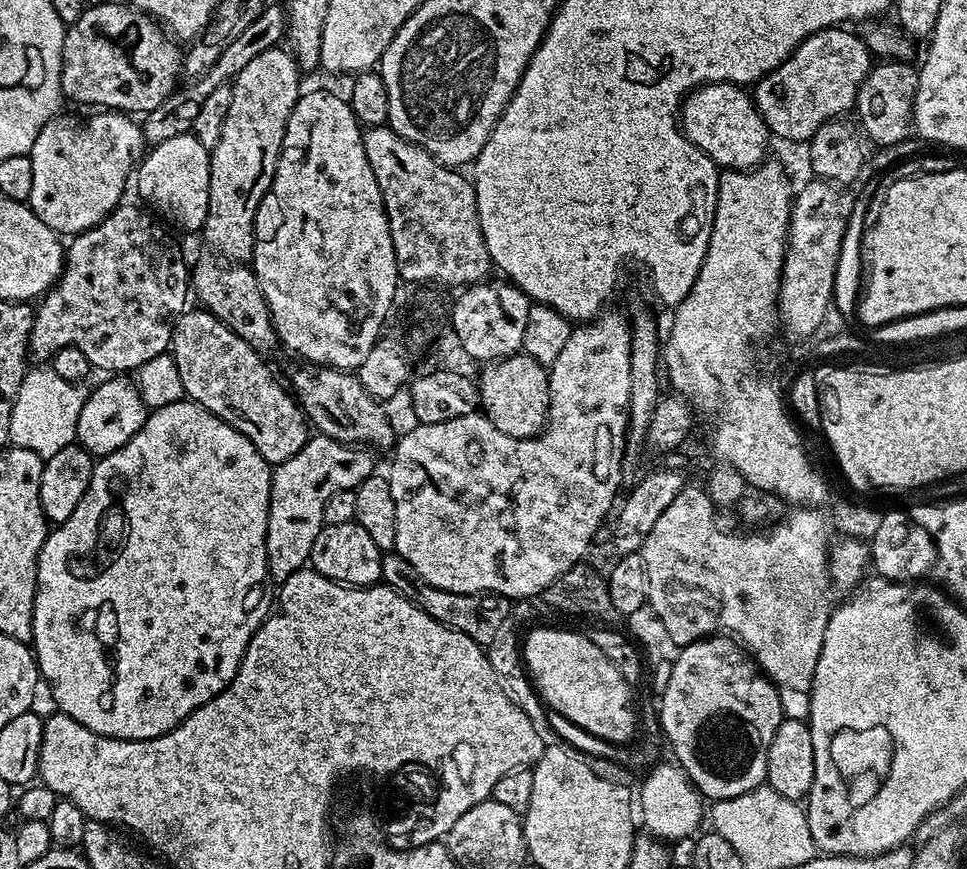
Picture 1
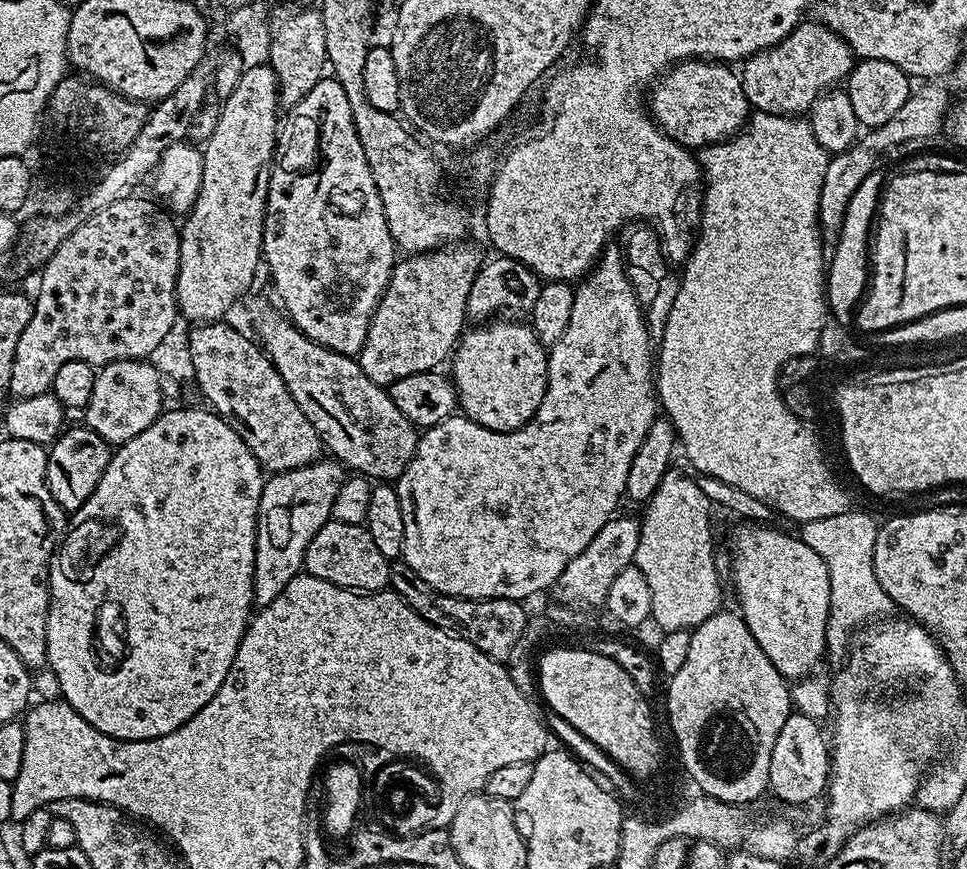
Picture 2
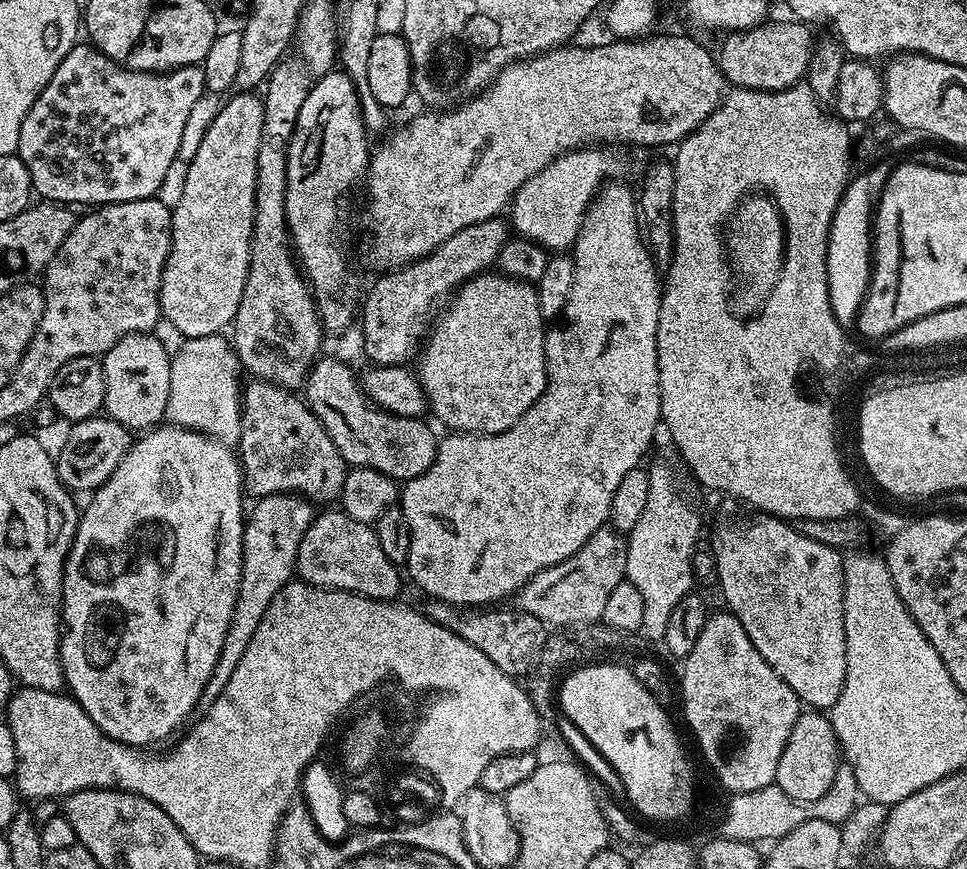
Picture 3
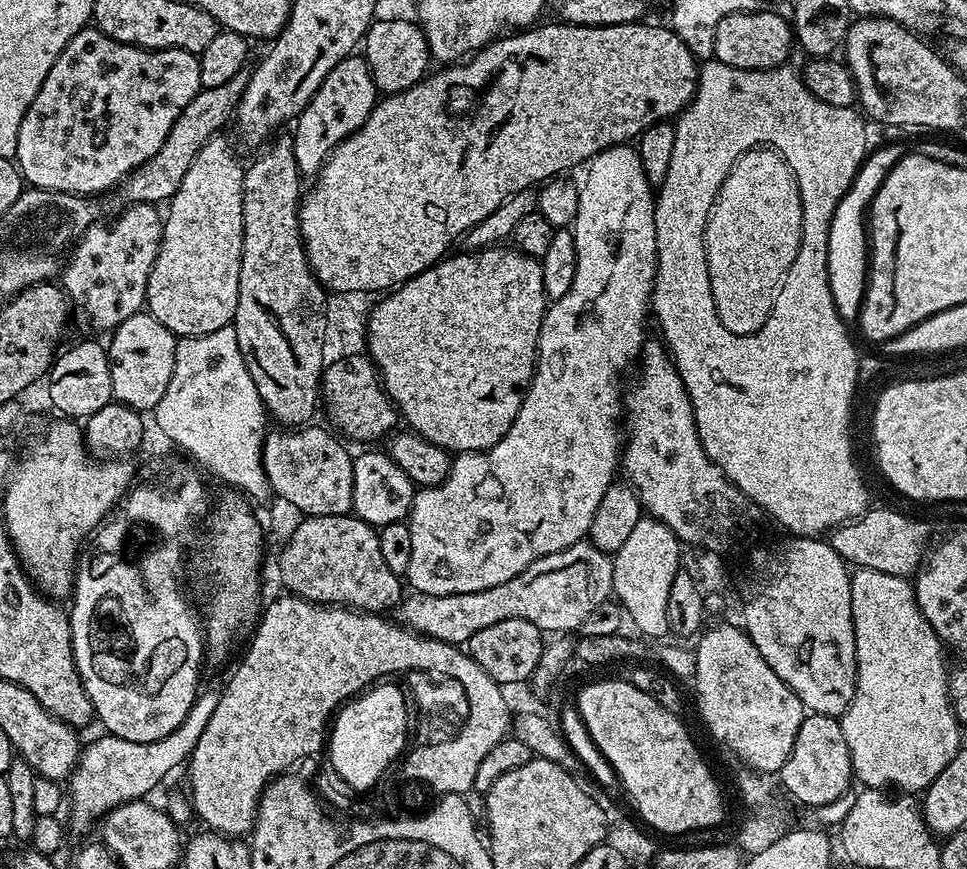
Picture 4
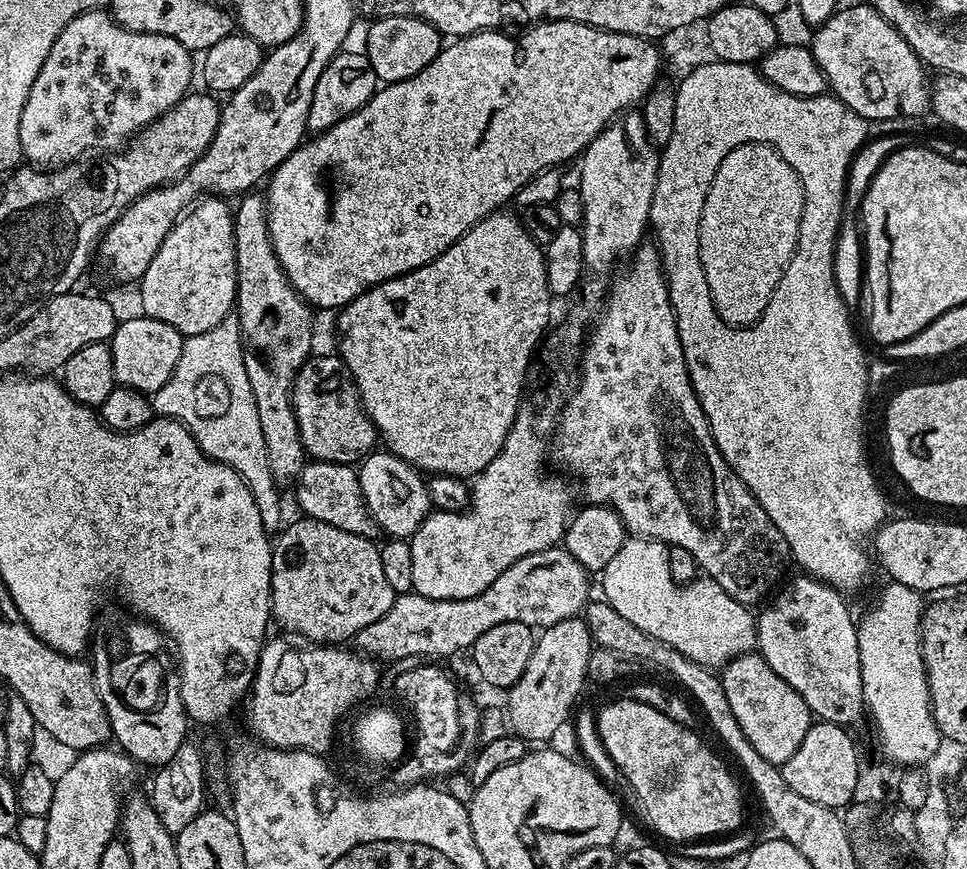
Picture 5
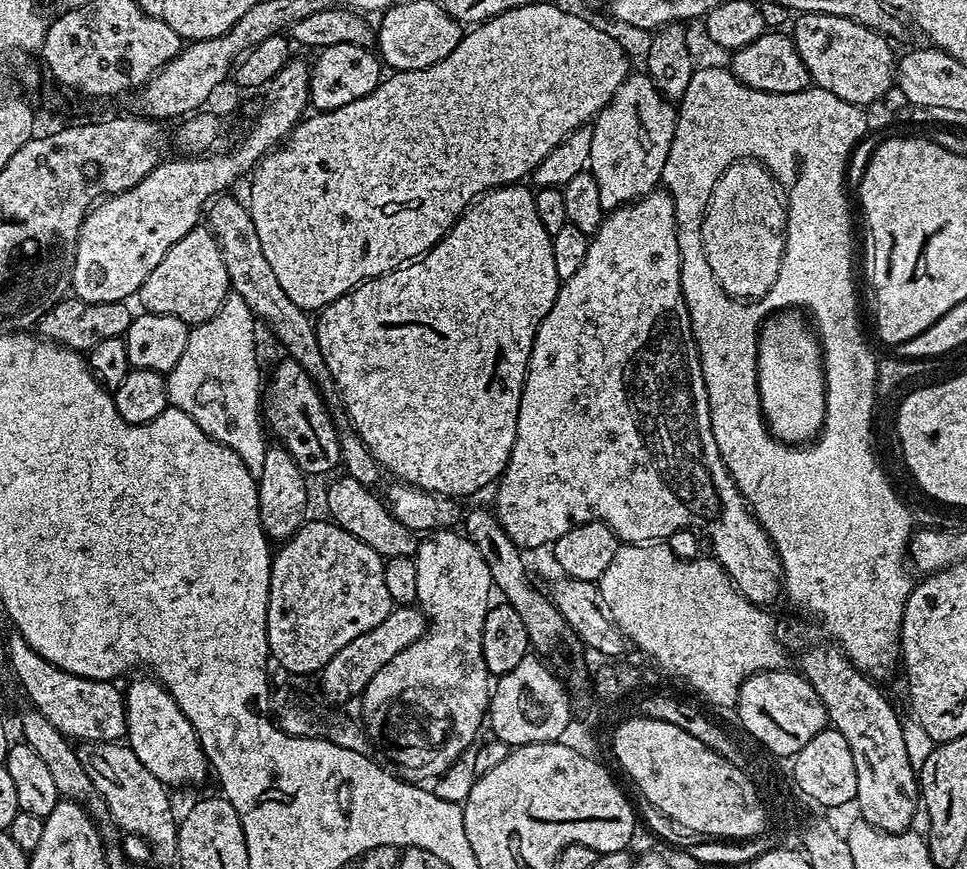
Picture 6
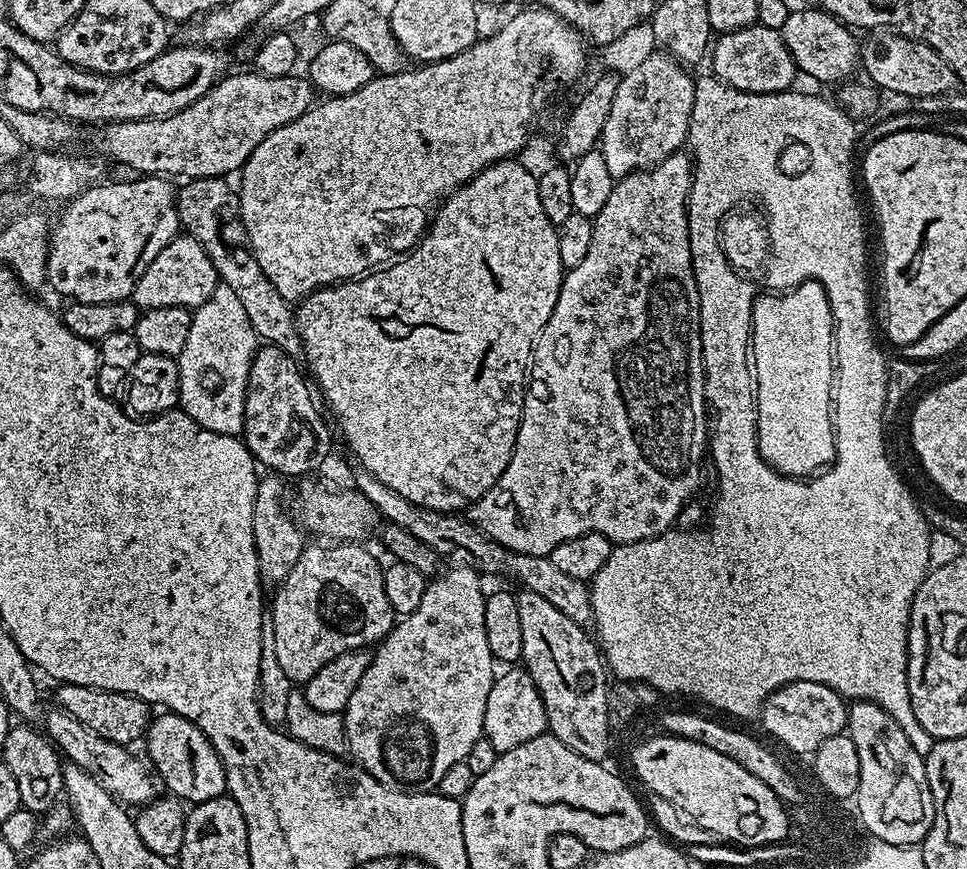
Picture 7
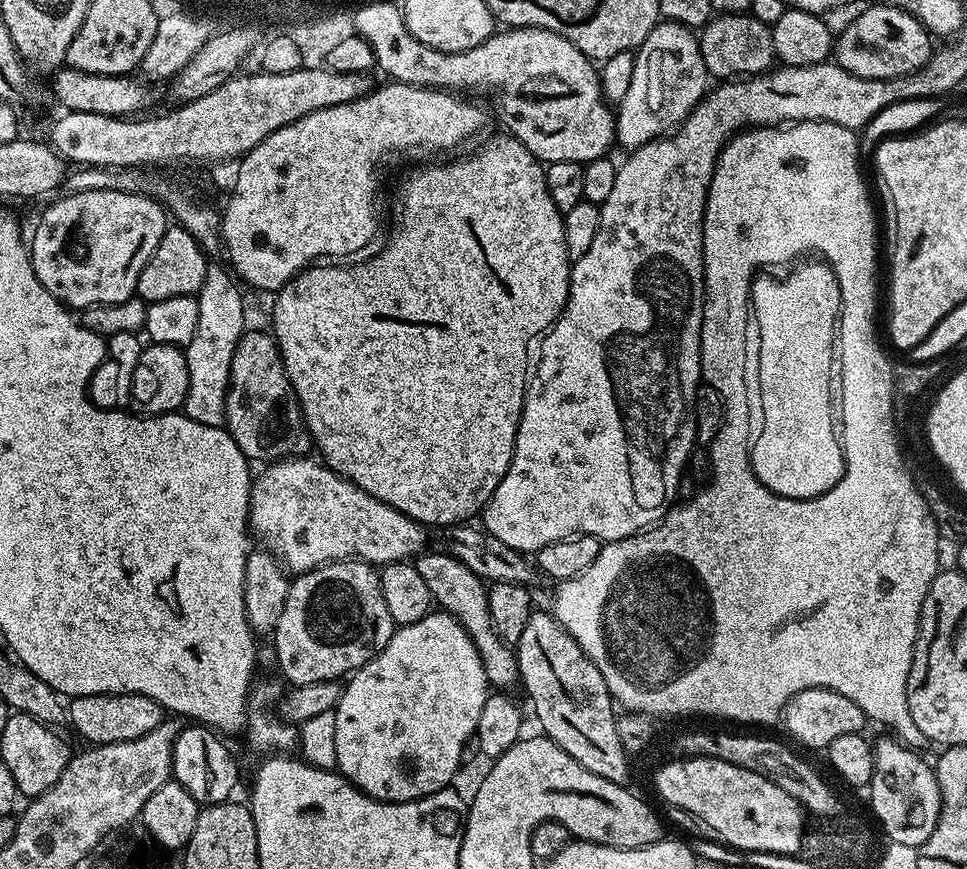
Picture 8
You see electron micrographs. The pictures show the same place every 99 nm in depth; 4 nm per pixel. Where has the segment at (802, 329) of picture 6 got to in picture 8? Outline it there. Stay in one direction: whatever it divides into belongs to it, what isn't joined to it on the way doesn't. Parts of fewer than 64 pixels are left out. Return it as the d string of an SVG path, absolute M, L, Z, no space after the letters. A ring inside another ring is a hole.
M812 258L797 263L792 270L781 280L768 276L772 274L757 275L750 289L750 316L760 331L760 354L754 364L760 379L760 412L764 415L760 437L750 444L750 459L753 474L772 492L791 500L809 500L829 492L844 473L844 449L834 419L834 349L838 344L840 291L836 272L827 262Z

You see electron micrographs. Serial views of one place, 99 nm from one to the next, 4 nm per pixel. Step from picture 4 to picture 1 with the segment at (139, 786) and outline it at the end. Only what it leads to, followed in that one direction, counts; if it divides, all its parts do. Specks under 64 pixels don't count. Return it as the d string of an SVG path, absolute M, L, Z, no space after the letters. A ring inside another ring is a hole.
M313 435L286 462L272 469L270 510L266 522L266 562L268 575L273 581L290 578L312 559L314 538L324 529L324 511L330 494L338 490L355 489L367 476L373 475L373 453L358 444L343 444L329 436Z

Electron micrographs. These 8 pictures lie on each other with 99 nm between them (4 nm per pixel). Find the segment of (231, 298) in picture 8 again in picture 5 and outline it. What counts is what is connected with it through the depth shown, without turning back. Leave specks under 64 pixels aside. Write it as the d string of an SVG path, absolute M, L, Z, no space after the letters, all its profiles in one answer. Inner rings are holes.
M229 314L214 326L214 330L206 330L206 334L194 334L187 337L182 346L182 354L178 358L178 366L174 366L174 374L157 392L151 393L153 413L157 417L176 420L190 430L190 434L198 442L202 451L211 460L230 466L246 482L250 494L254 494L254 506L258 506L258 514L262 518L262 526L269 534L281 531L280 524L280 492L274 474L270 474L270 462L266 459L266 438L262 438L262 426L258 422L258 406L254 406L254 390L250 390L250 378L246 378L246 362L244 347L240 337L240 319Z

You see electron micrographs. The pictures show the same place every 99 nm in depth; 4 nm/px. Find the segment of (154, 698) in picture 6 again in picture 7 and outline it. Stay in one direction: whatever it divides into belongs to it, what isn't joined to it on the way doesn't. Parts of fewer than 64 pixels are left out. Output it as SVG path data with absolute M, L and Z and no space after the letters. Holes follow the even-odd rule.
M164 710L159 714L161 716L151 717L146 733L149 756L147 759L159 783L161 780L172 791L169 793L175 799L192 806L225 795L228 786L226 770L206 734L202 734L202 730L194 726L194 722L182 718L176 712Z

